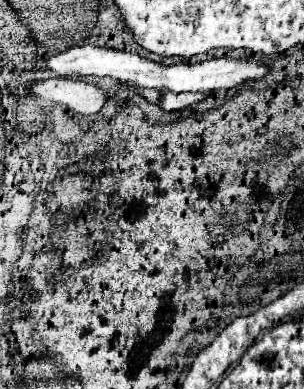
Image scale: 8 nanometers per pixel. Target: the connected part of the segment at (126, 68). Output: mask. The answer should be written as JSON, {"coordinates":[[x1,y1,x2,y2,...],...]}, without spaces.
{"coordinates":[[92,44,74,46,62,54,48,58,46,68,52,74,60,74,60,76,68,76,68,74,110,76,120,82,136,82,142,88,166,88,170,92,214,92,214,90,222,90,222,88,230,90,230,88,242,86,246,82,256,82,270,72,270,68,266,64,260,64,258,60,240,60,240,58,214,58,214,60,206,60,206,62,198,62,198,64,162,66,162,64,156,64,138,54,110,50,110,48,98,48]]}

